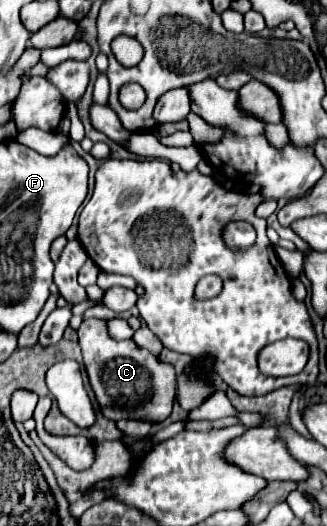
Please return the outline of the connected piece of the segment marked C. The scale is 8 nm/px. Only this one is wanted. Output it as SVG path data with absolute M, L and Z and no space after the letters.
M84 319L78 327L78 341L96 401L108 419L162 421L170 415L176 397L172 365L162 363L150 351L138 347L132 339L114 341L106 331L104 319Z

